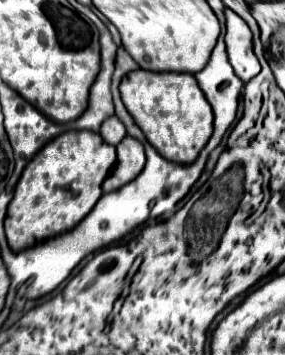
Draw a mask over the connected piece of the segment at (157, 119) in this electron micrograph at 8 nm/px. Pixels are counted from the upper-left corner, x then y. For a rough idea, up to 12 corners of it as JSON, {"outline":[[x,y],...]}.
{"outline":[[136,70],[120,94],[166,160],[192,164],[212,108],[192,74]]}

